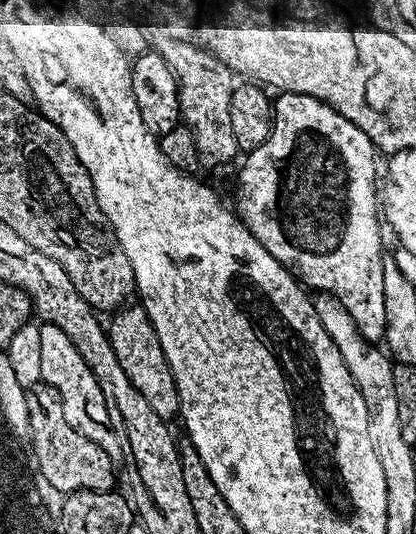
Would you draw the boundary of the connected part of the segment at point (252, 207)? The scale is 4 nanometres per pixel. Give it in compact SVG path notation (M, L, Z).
M281 93L274 102L274 121L272 131L268 134L268 139L261 146L247 151L244 167L240 170L240 186L244 189L244 214L242 221L248 230L257 240L292 274L292 277L299 280L309 291L321 290L324 294L333 294L340 301L339 309L354 320L358 332L368 342L379 343L384 336L386 328L386 300L382 296L382 276L384 275L384 246L380 243L380 222L382 226L382 214L376 211L378 206L378 190L376 194L376 158L378 151L373 146L366 132L362 132L350 120L346 120L334 108L330 108L324 102L320 102L314 96L305 94L285 94Z

